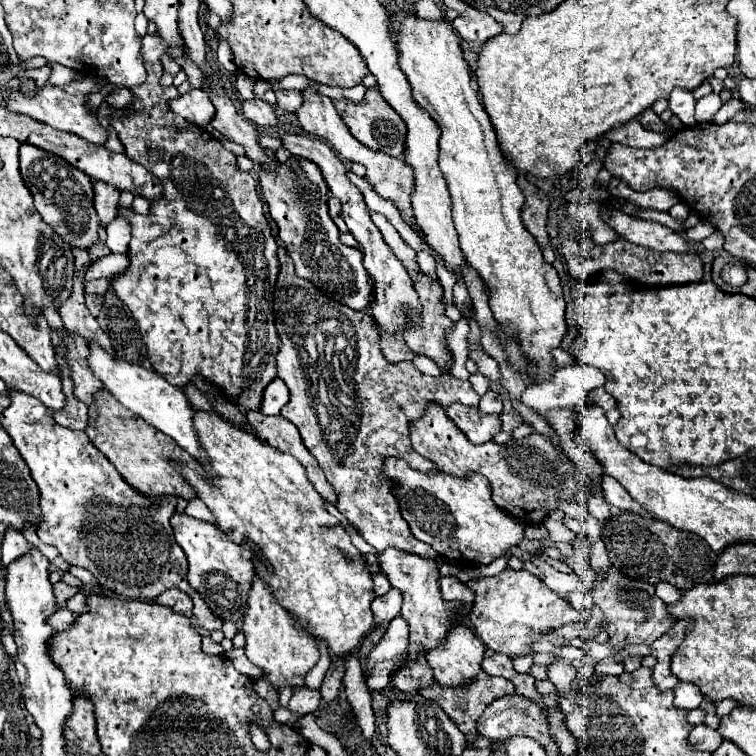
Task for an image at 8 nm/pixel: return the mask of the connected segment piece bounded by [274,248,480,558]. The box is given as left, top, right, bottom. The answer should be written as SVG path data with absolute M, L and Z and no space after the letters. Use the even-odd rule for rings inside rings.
M278 248L280 258L280 274L274 290L274 320L280 336L280 352L276 354L278 376L286 382L290 390L290 402L282 408L282 416L290 420L310 454L318 460L318 466L324 470L326 480L334 486L338 494L338 510L346 516L346 520L360 532L360 536L382 554L386 548L398 548L402 552L410 552L422 558L436 558L438 554L428 546L416 540L398 510L398 498L394 494L394 480L384 472L384 460L388 456L406 460L410 468L422 474L438 472L438 466L428 458L420 456L408 438L410 424L422 416L428 404L440 404L444 410L458 402L464 406L478 406L480 396L472 388L470 382L440 376L432 378L422 374L412 362L390 364L380 350L378 328L374 326L374 318L368 312L358 312L328 300L310 280L298 278L294 272L294 264L284 248Z

